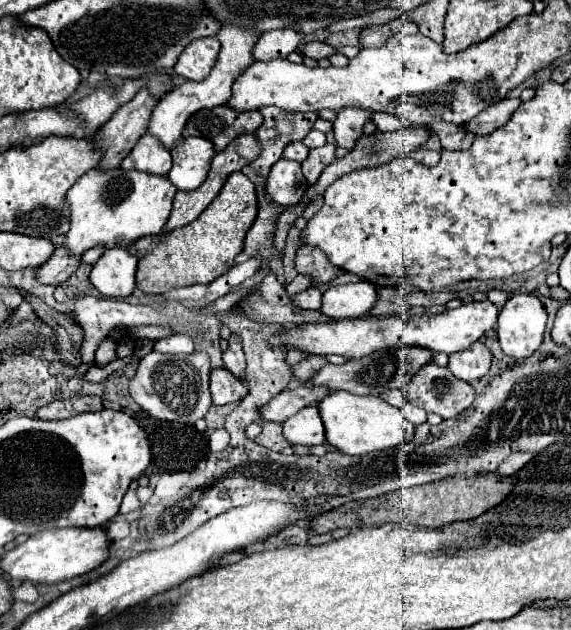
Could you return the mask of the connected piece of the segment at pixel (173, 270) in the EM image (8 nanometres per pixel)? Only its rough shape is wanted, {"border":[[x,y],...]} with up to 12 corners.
{"border":[[243,173],[195,223],[137,239],[137,287],[167,293],[235,265],[259,199]]}

